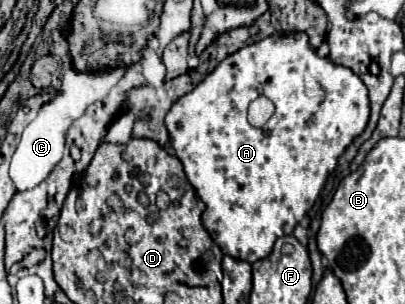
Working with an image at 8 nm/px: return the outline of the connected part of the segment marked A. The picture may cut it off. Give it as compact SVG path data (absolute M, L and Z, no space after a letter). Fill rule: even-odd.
M293 32L293 34L267 36L259 42L253 42L249 46L233 52L231 56L227 56L223 62L217 64L217 68L203 82L199 82L189 94L181 96L171 106L171 110L165 116L165 126L169 130L169 138L171 138L171 146L175 150L175 156L185 166L185 174L189 178L189 184L197 190L199 198L205 202L205 212L201 214L201 222L203 222L205 230L211 234L213 242L221 248L223 254L253 264L253 262L267 258L271 254L271 248L273 248L277 238L281 238L285 234L293 234L293 228L299 224L299 220L305 216L305 212L313 206L319 192L323 190L327 176L335 170L337 158L345 152L345 148L353 142L353 138L365 130L367 120L369 120L369 96L367 96L367 86L363 84L363 80L351 68L339 66L339 64L331 62L329 58L319 58L317 52L309 46L309 38L305 32ZM259 94L267 96L275 104L275 114L269 118L269 122L263 128L255 128L247 122L247 106Z

